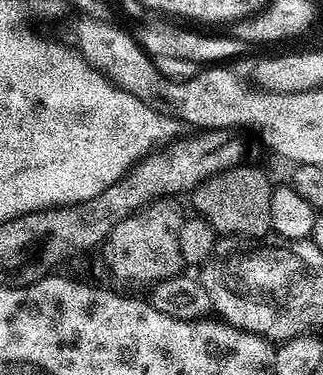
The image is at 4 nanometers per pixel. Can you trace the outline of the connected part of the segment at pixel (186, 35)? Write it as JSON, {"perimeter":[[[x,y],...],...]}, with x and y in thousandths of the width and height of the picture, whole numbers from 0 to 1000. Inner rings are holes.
{"perimeter":[[[526,48],[477,51],[489,53],[464,53],[455,64],[433,67],[427,77],[412,77],[409,93],[464,152],[495,165],[502,189],[529,208],[594,203],[628,176],[675,176],[690,165],[712,165],[721,149],[749,149],[768,139],[768,120],[752,107],[709,91],[647,96],[638,85],[610,85],[601,77],[610,72],[579,69]]]}

